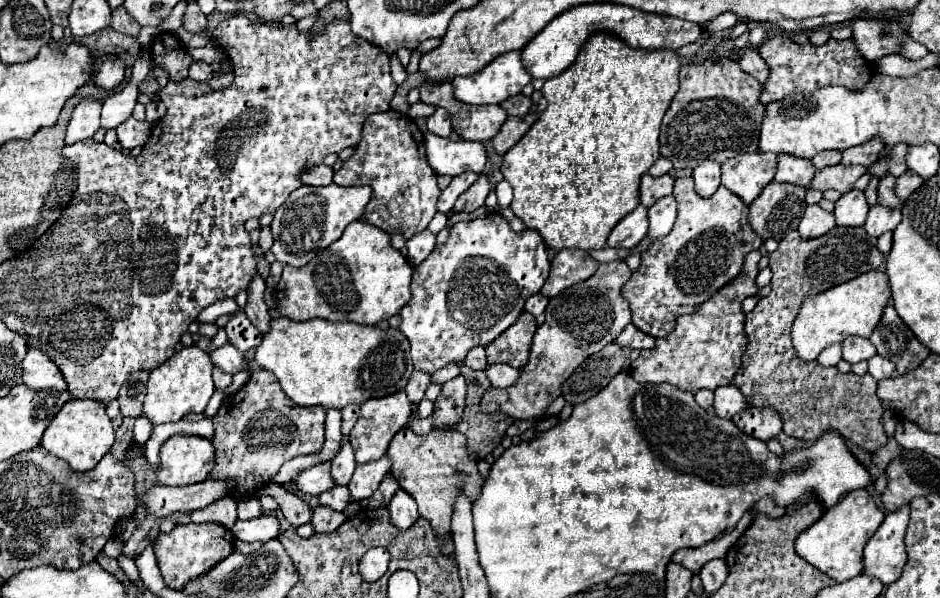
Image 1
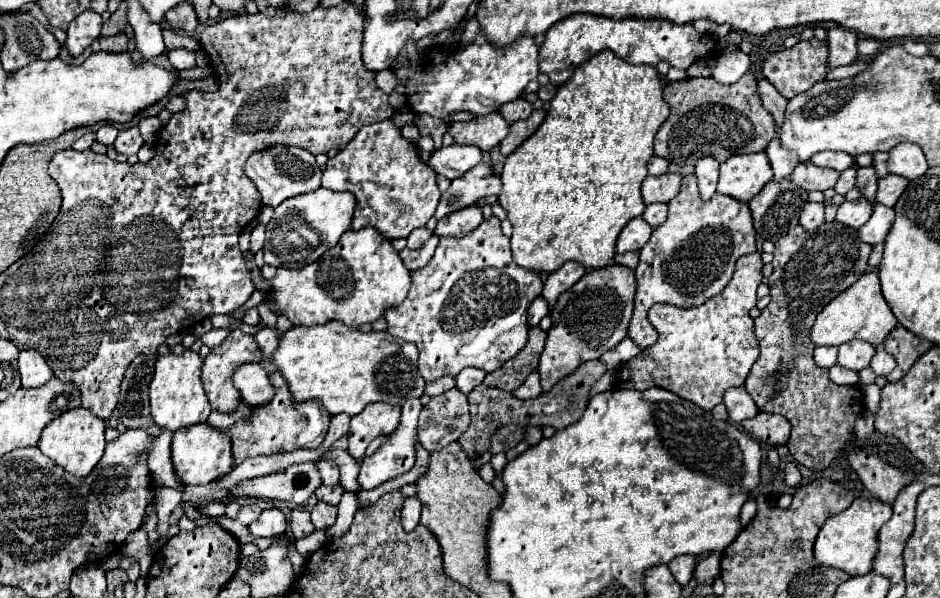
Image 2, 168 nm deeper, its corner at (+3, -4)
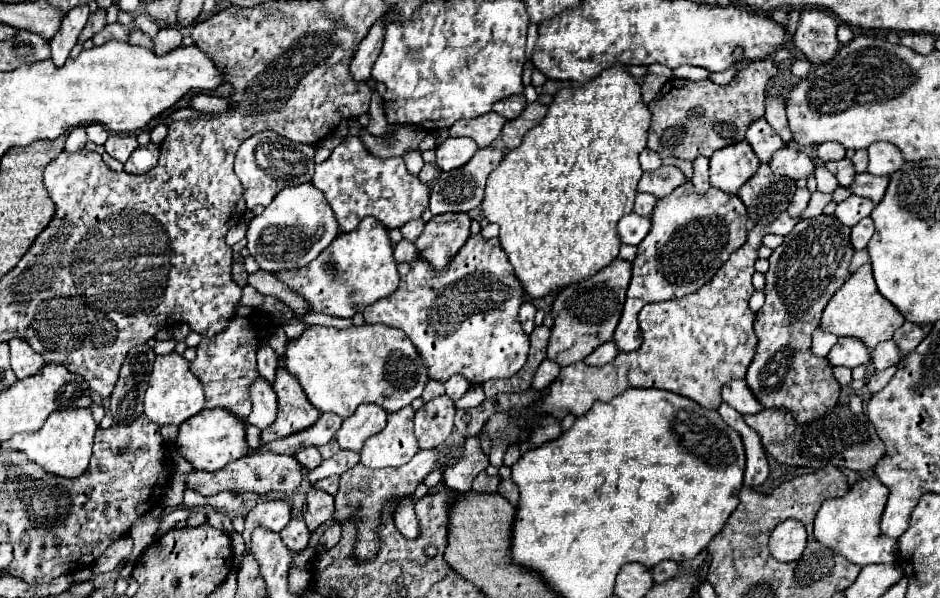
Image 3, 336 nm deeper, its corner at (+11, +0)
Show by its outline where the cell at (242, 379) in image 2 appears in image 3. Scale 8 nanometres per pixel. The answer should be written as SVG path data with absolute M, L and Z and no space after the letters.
M258 376L250 384L250 402L252 402L252 412L246 418L246 422L258 426L260 430L270 426L276 418L276 394L266 378Z

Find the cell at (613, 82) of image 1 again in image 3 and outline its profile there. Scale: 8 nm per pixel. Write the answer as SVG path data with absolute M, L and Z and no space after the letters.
M614 64L610 68L606 68L604 72L600 72L596 78L592 78L590 82L578 86L578 88L562 88L554 94L554 102L548 106L548 114L542 118L542 122L538 126L534 126L522 140L522 144L514 150L510 150L502 164L488 176L488 184L486 184L486 196L482 202L482 212L488 218L488 222L494 222L500 226L500 244L502 250L506 252L510 264L514 266L514 274L522 280L524 290L532 296L532 298L542 298L548 292L558 292L568 284L574 284L578 280L584 280L592 274L596 274L598 270L602 270L604 266L608 266L616 256L618 256L618 248L620 248L620 240L616 234L616 224L622 216L630 214L634 208L634 198L636 198L636 186L638 180L642 176L642 168L638 162L638 154L646 148L646 134L648 134L648 126L650 126L650 110L648 106L642 102L642 86L640 82L628 72L628 68L624 64Z

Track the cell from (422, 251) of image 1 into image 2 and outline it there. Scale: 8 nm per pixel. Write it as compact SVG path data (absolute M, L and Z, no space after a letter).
M416 228L416 230L408 236L408 248L412 248L412 250L420 248L430 236L432 236L432 232L430 232L428 228Z

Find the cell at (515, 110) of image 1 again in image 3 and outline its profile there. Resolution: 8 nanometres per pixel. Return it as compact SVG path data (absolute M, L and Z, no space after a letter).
M518 94L518 96L508 96L506 100L498 100L492 110L498 112L500 116L504 116L506 120L512 120L512 118L520 116L524 108L526 108L526 100L522 94Z

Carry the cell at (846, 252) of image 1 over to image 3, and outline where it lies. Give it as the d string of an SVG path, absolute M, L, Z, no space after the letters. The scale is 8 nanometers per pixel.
M818 216L810 220L800 220L794 230L784 236L784 242L772 250L772 256L768 258L770 268L766 272L766 302L758 310L754 320L754 332L758 338L756 356L746 372L746 382L756 400L764 408L786 408L792 412L794 422L798 426L812 424L814 420L820 420L822 416L834 412L840 398L840 386L832 376L832 368L826 358L818 358L810 352L810 340L812 332L816 330L820 322L820 314L826 308L828 300L834 296L834 292L846 282L848 278L848 264L854 254L854 248L850 244L850 228L844 226L836 216Z

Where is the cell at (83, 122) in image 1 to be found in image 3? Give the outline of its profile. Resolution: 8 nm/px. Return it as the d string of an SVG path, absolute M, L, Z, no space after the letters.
M78 126L78 128L74 128L74 130L70 132L70 136L66 138L64 150L76 152L76 150L82 150L84 144L86 144L86 130L84 130L84 126Z

